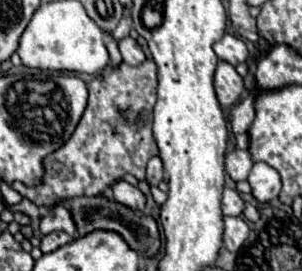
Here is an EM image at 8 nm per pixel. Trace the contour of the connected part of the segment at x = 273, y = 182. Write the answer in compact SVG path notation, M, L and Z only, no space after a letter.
M255 163L247 181L251 185L251 195L257 203L269 203L269 201L277 199L277 195L281 191L279 173L273 167L269 167L267 163Z

